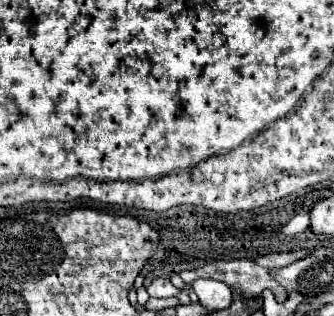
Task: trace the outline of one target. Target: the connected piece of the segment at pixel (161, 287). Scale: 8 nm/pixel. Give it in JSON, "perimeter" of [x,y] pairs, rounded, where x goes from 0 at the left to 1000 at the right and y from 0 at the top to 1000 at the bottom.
{"perimeter":[[[473,877],[449,896],[443,908],[443,934],[449,940],[527,940],[533,915],[509,896],[503,877]]]}

